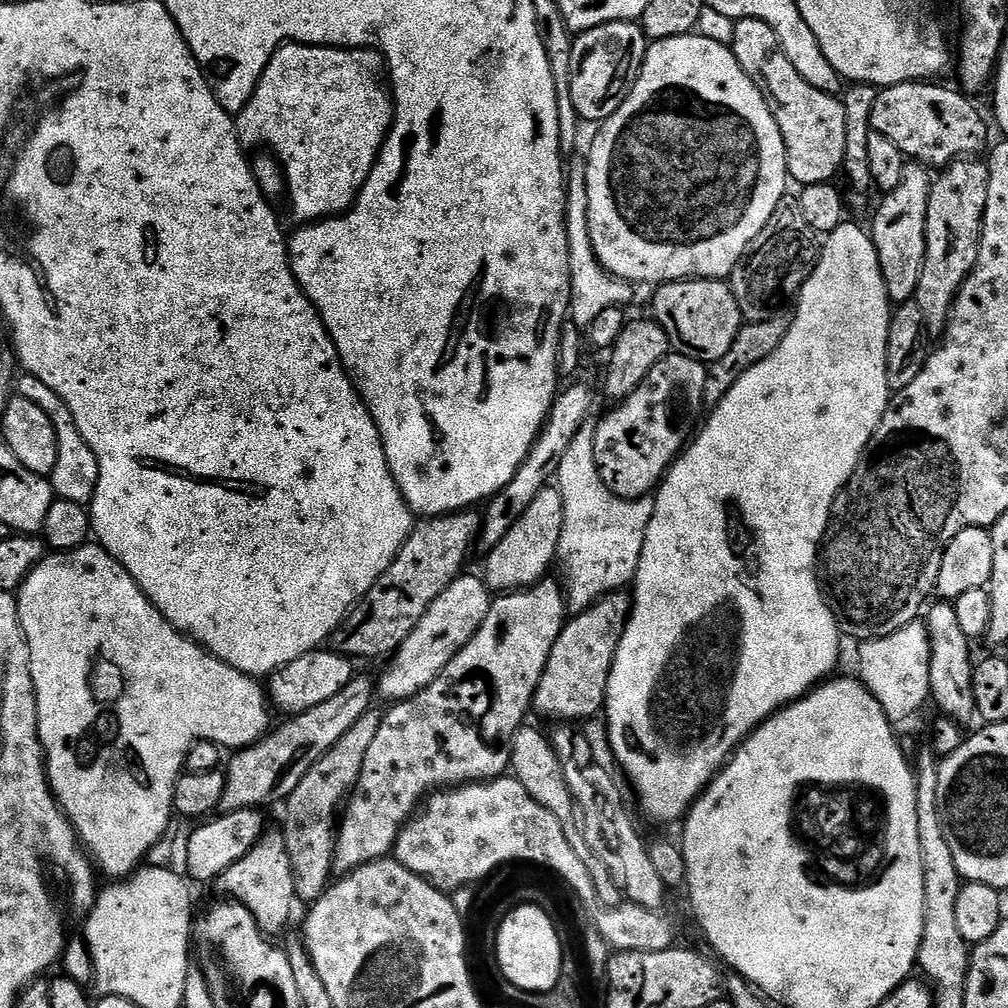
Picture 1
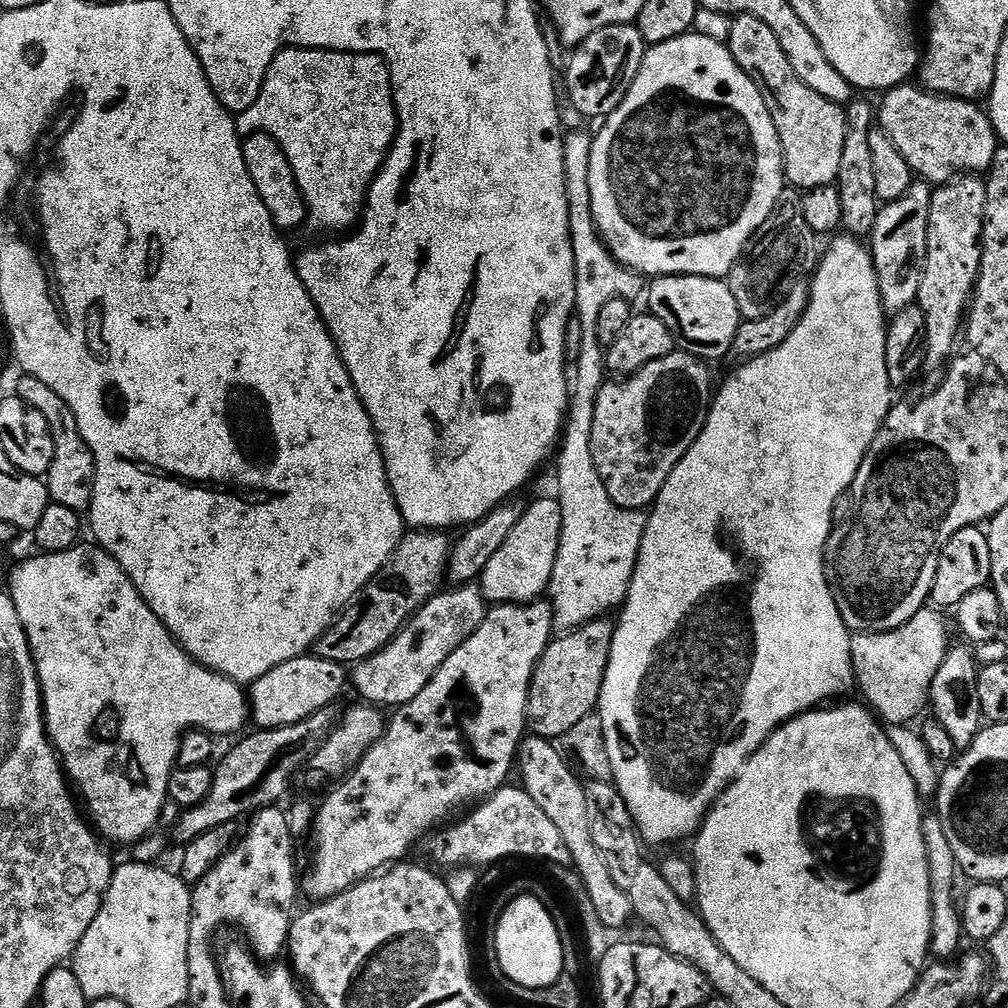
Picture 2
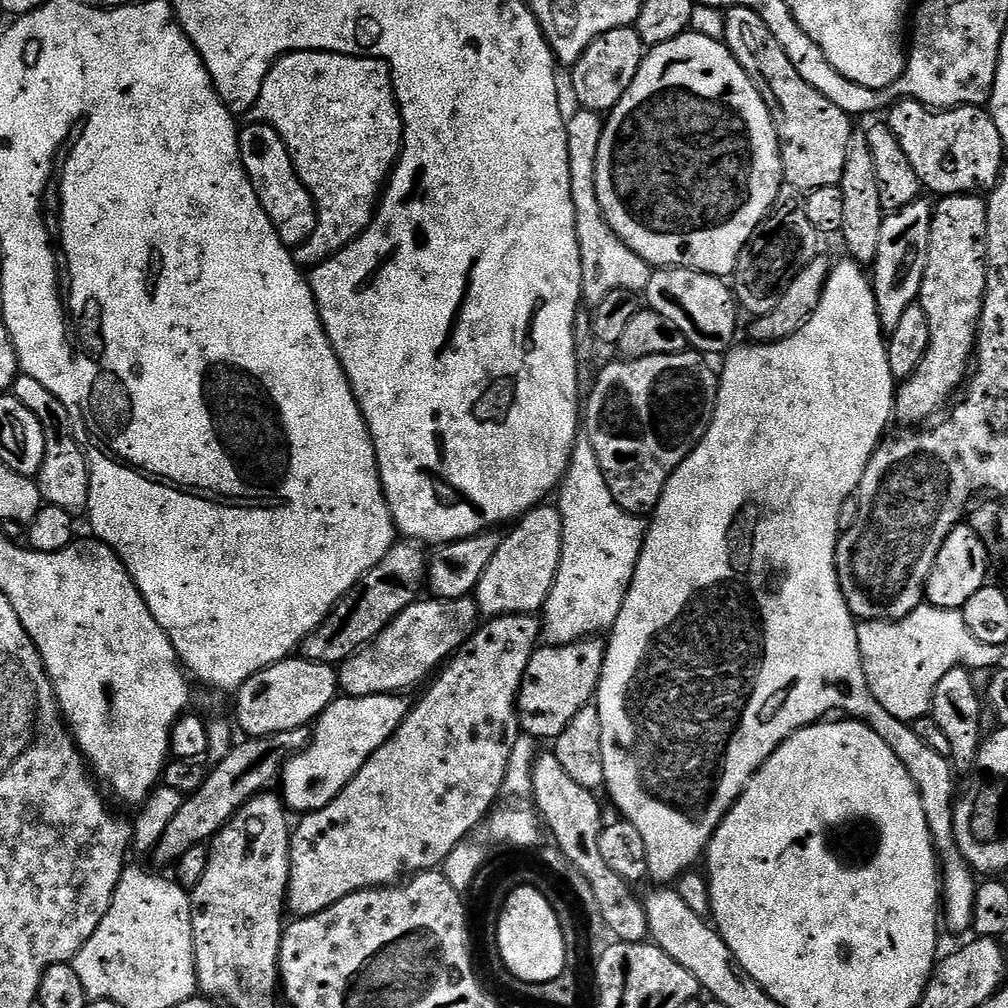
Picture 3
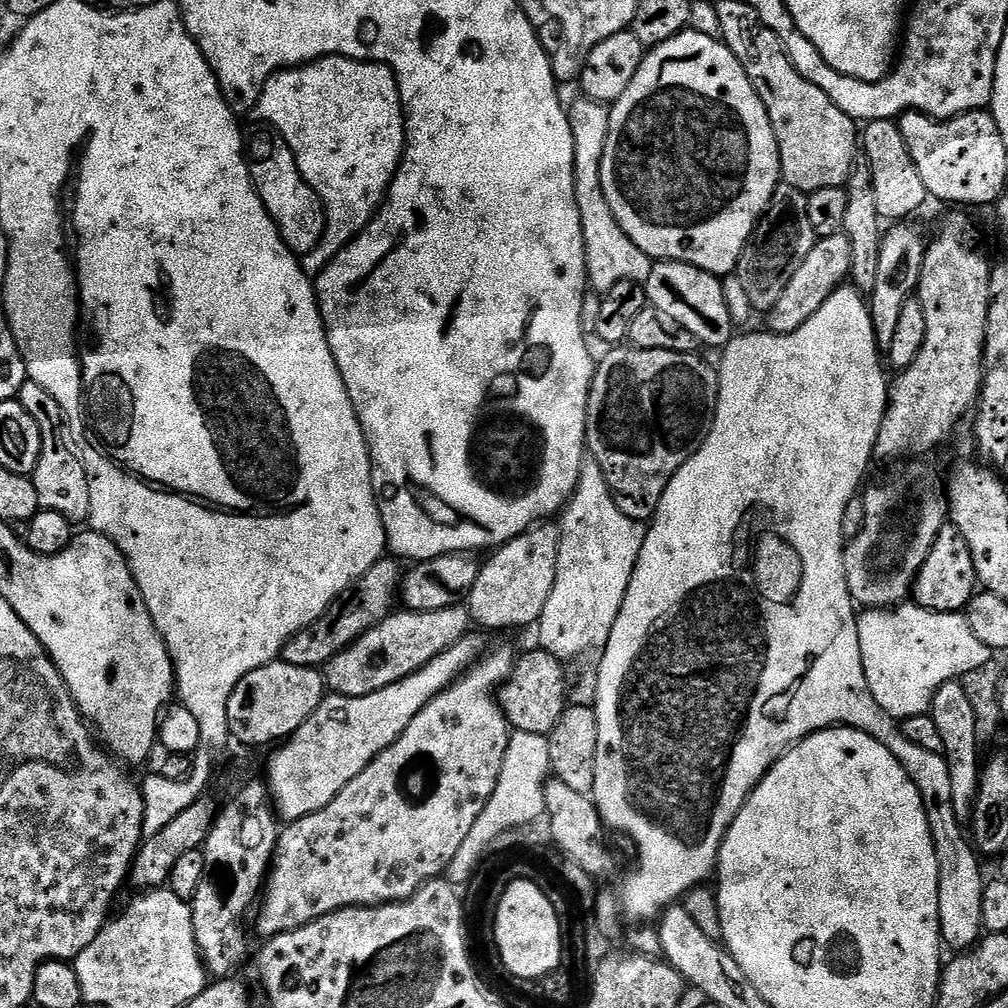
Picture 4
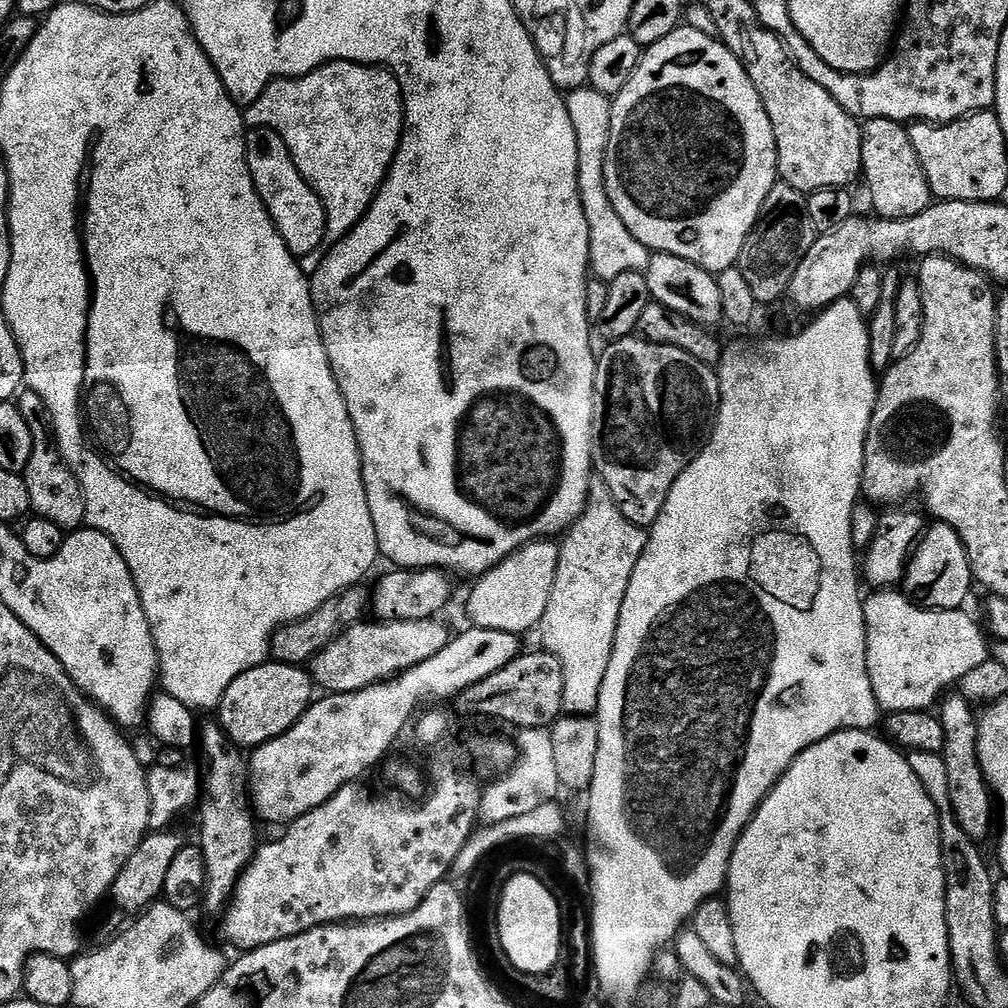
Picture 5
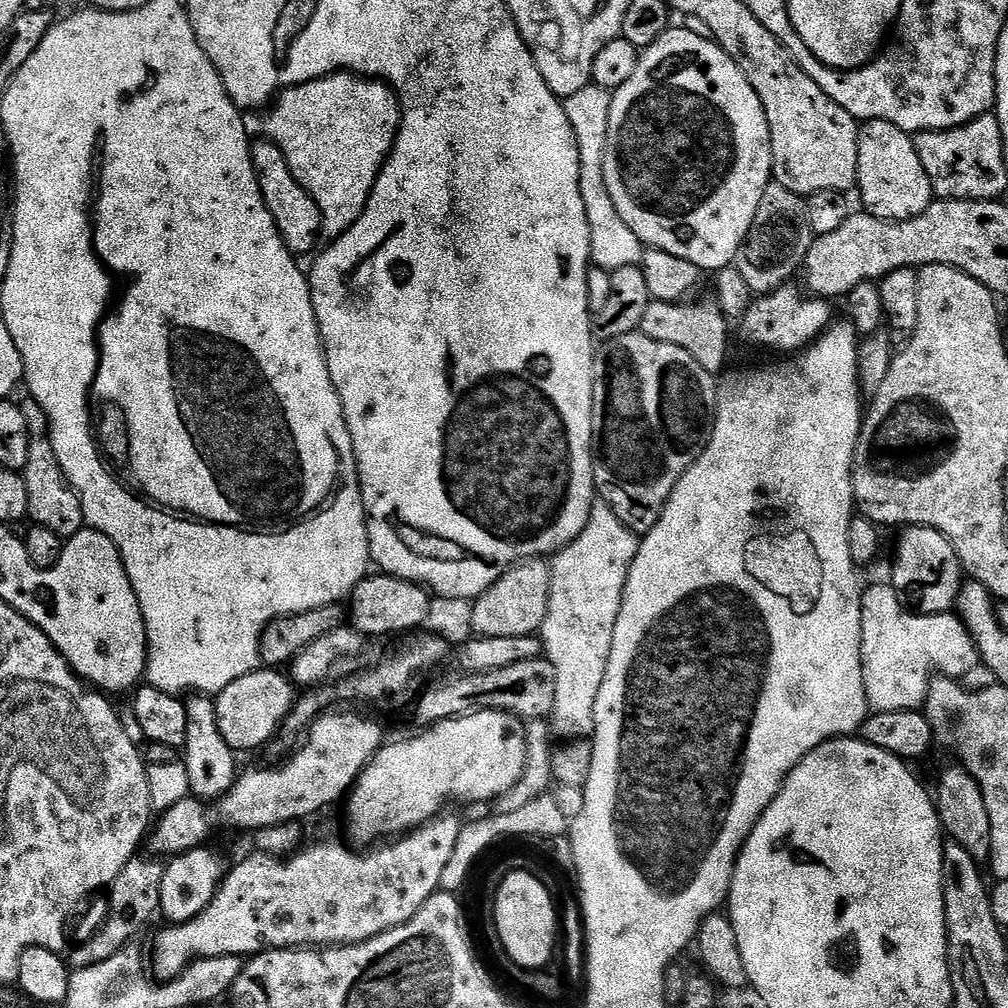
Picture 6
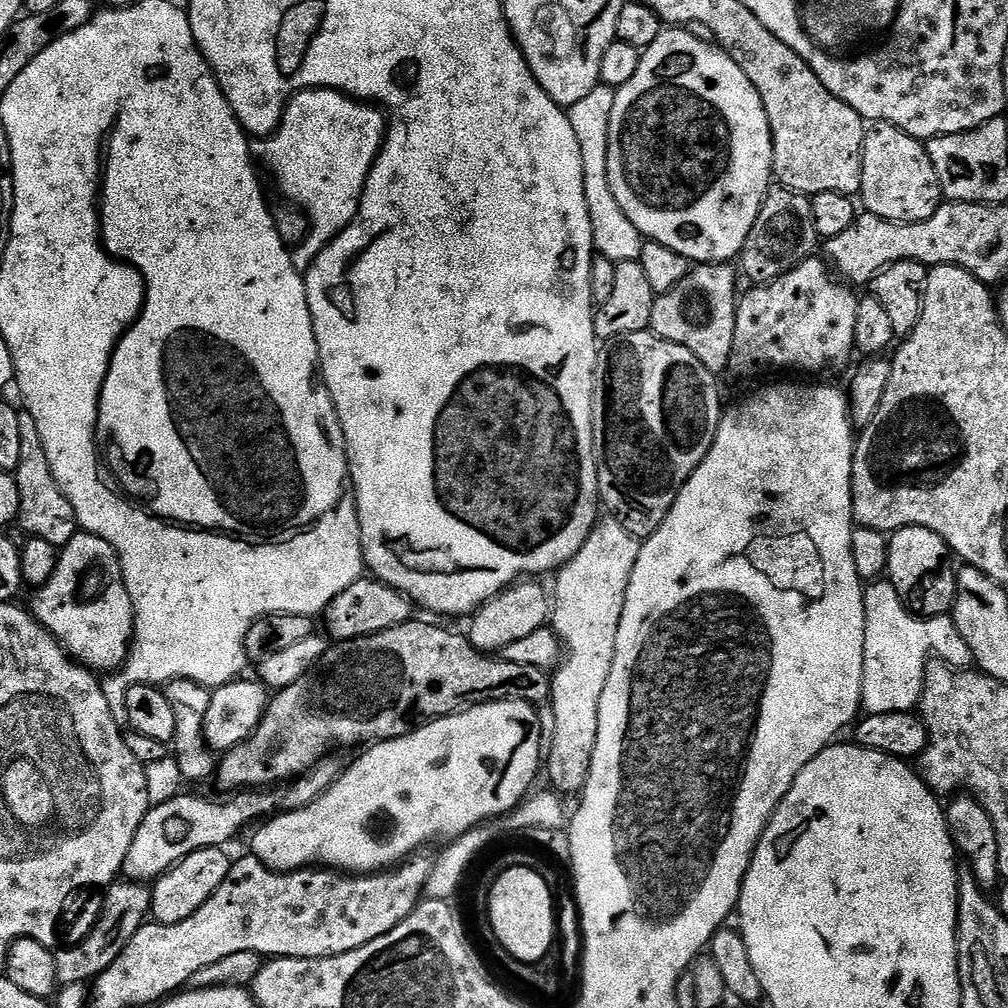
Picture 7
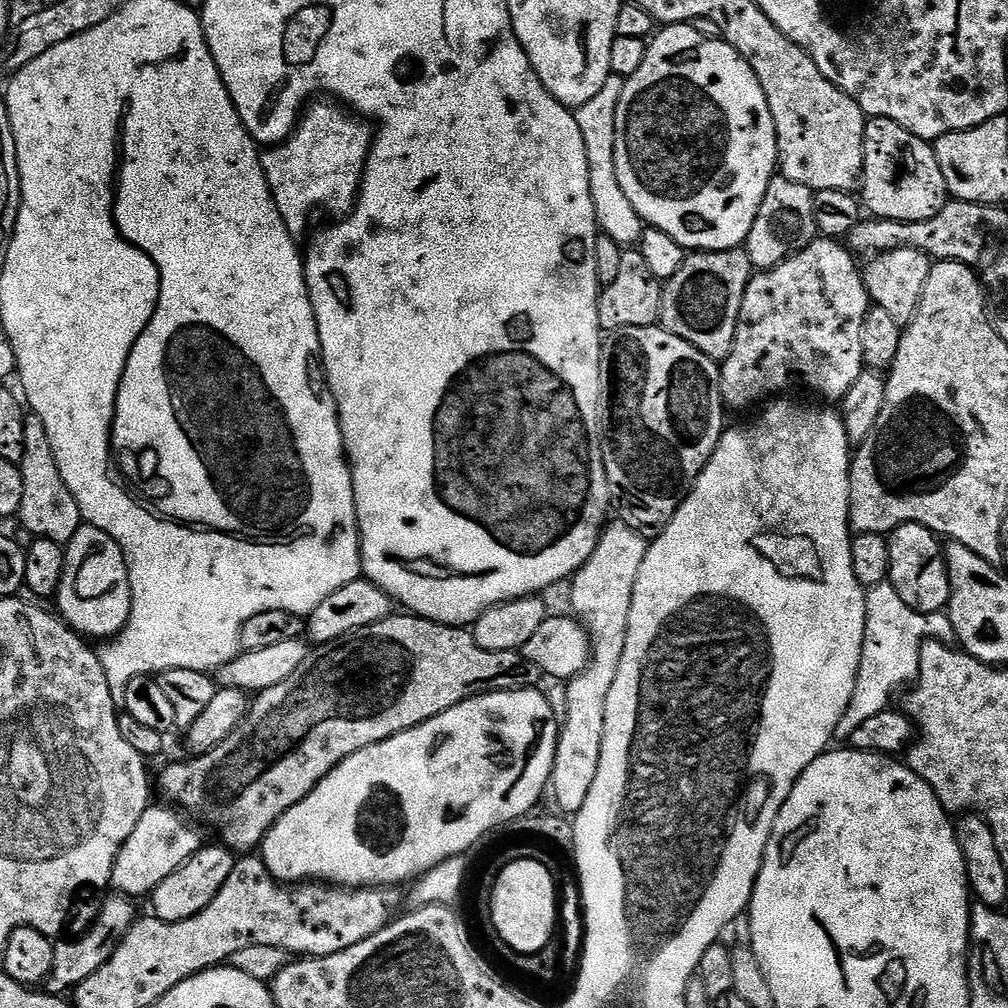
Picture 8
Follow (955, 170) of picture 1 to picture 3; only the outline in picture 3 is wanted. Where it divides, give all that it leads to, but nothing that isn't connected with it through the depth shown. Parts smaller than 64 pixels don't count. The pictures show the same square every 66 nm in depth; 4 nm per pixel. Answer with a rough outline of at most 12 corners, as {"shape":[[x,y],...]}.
{"shape":[[935,201],[919,304],[930,346],[896,390],[904,426],[965,383],[988,273],[988,201]]}

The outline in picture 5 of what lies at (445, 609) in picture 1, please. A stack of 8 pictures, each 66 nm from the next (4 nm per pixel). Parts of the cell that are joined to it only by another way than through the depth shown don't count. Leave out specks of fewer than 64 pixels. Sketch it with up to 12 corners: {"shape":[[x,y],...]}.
{"shape":[[443,619],[361,622],[310,662],[328,694],[434,658]]}

